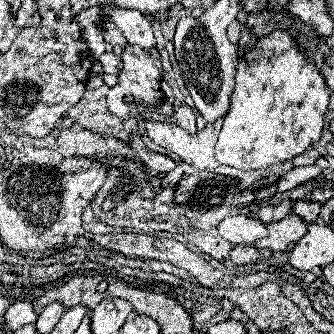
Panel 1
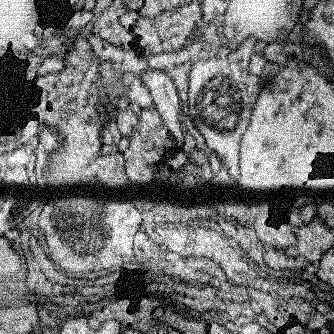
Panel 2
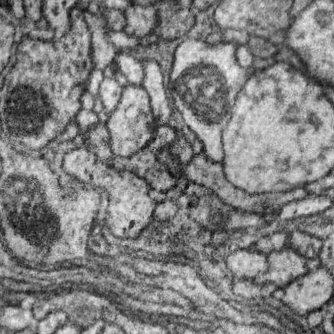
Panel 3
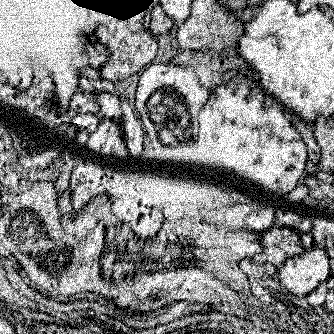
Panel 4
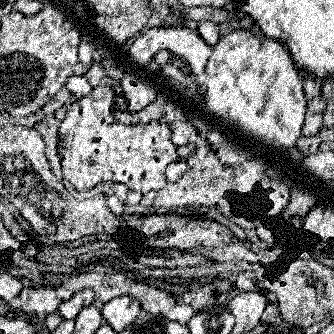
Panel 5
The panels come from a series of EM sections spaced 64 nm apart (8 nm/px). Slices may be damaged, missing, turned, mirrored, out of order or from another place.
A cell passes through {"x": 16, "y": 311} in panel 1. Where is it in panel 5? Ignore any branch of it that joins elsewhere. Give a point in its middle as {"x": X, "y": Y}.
{"x": 38, "y": 303}

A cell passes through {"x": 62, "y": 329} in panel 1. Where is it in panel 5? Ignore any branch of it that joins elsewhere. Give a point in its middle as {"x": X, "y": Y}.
{"x": 90, "y": 319}

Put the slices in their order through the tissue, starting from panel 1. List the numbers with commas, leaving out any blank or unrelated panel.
1, 2, 3, 4, 5

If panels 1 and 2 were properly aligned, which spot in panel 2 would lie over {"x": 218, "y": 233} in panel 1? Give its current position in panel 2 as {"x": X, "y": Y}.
{"x": 254, "y": 223}

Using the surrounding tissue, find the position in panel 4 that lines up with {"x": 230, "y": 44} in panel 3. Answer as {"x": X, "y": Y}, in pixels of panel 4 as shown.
{"x": 192, "y": 61}

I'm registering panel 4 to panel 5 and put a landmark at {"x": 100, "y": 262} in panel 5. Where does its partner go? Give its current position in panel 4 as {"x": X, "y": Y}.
{"x": 90, "y": 328}

